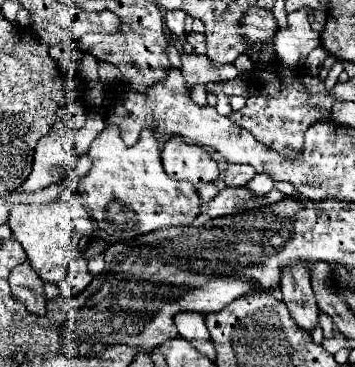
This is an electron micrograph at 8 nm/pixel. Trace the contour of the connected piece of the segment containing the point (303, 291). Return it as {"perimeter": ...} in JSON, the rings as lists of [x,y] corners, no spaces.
{"perimeter":[[[295,265],[293,269],[285,269],[281,277],[283,301],[297,325],[305,331],[313,331],[317,327],[319,307],[311,289],[309,271],[303,265]]]}

